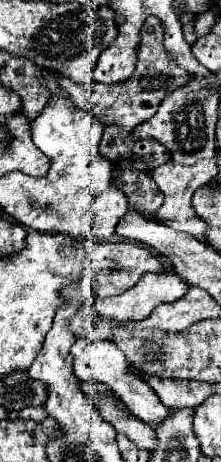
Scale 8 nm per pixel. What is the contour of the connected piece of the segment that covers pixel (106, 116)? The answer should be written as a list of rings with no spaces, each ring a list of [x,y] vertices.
[[[147,17],[143,29],[141,29],[141,43],[139,43],[139,53],[137,53],[137,69],[135,75],[131,79],[127,79],[125,83],[119,85],[111,85],[111,87],[103,87],[97,85],[95,91],[91,93],[85,90],[82,85],[71,81],[71,79],[63,79],[61,87],[71,95],[73,103],[81,109],[91,111],[103,125],[119,125],[125,129],[131,129],[147,119],[151,119],[157,113],[157,107],[161,105],[163,97],[167,93],[173,93],[175,89],[179,89],[181,85],[189,83],[189,71],[181,69],[173,55],[163,47],[163,23],[157,17]]]

